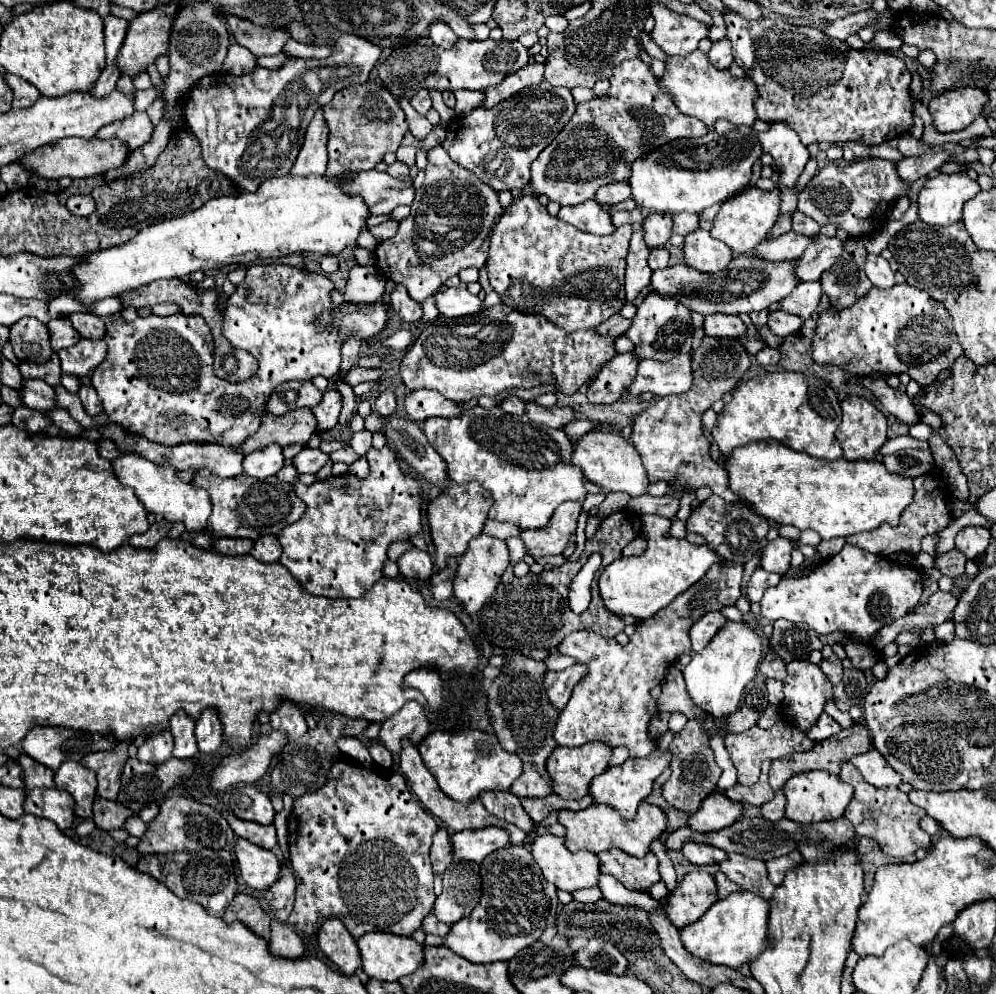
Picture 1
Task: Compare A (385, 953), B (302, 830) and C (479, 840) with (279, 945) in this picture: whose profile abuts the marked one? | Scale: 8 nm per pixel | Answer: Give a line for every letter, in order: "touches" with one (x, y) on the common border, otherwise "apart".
A: apart
B: touches (294, 927)
C: apart

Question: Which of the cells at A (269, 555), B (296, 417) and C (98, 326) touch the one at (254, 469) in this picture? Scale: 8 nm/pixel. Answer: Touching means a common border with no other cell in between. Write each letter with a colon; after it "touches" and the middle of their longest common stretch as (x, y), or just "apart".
A: apart
B: touches (263, 447)
C: apart

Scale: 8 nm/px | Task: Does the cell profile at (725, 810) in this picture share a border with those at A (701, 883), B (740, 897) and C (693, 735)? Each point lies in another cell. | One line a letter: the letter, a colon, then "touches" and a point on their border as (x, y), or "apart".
A: apart
B: apart
C: touches (702, 802)

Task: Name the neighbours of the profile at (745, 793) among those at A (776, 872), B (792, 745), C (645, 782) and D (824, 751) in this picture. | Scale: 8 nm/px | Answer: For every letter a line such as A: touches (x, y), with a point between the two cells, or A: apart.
A: apart
B: touches (757, 779)
C: apart
D: touches (767, 777)

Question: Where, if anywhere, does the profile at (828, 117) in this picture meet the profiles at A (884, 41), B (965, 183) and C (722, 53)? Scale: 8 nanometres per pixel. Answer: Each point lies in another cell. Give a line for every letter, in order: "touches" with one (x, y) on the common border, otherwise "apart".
A: touches (883, 50)
B: apart
C: touches (732, 48)

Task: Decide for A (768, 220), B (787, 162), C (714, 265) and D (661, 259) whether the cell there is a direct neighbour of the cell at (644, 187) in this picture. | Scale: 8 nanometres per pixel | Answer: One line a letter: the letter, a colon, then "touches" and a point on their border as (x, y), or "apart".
A: touches (734, 196)
B: touches (759, 142)
C: touches (708, 208)
D: apart

